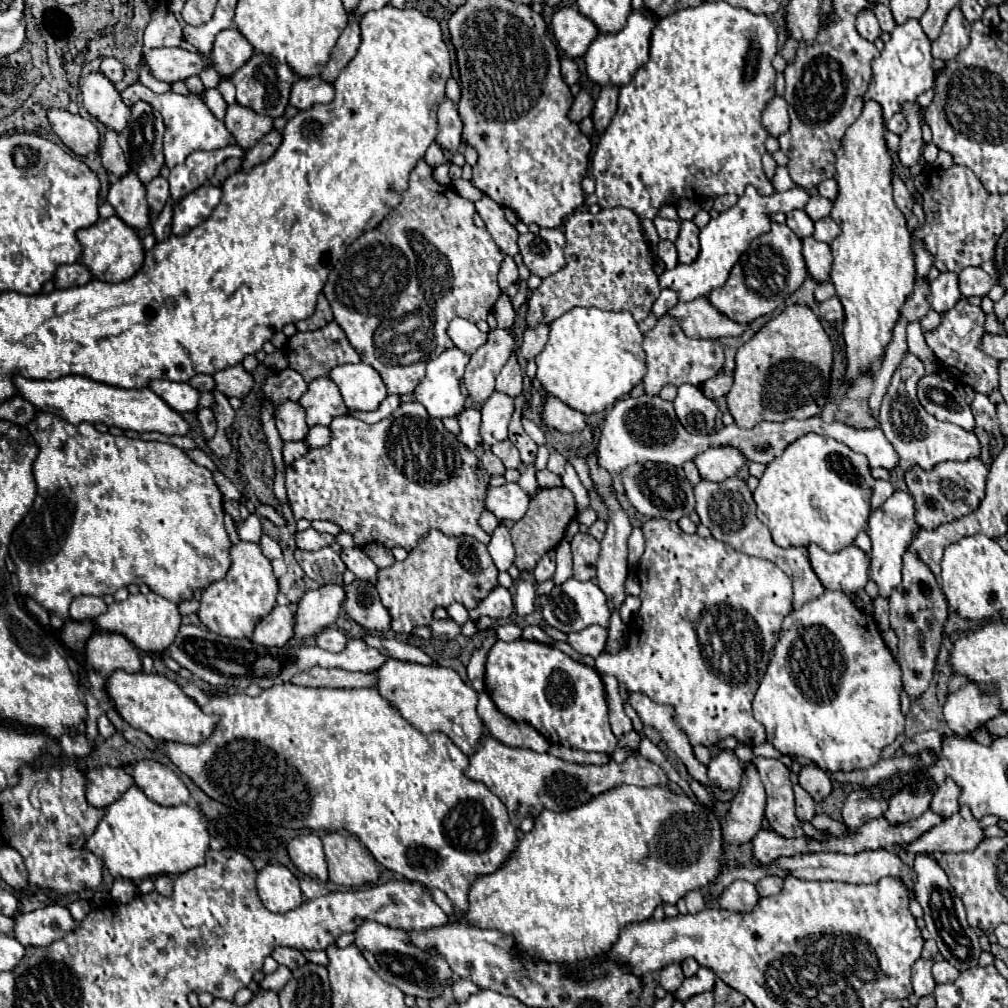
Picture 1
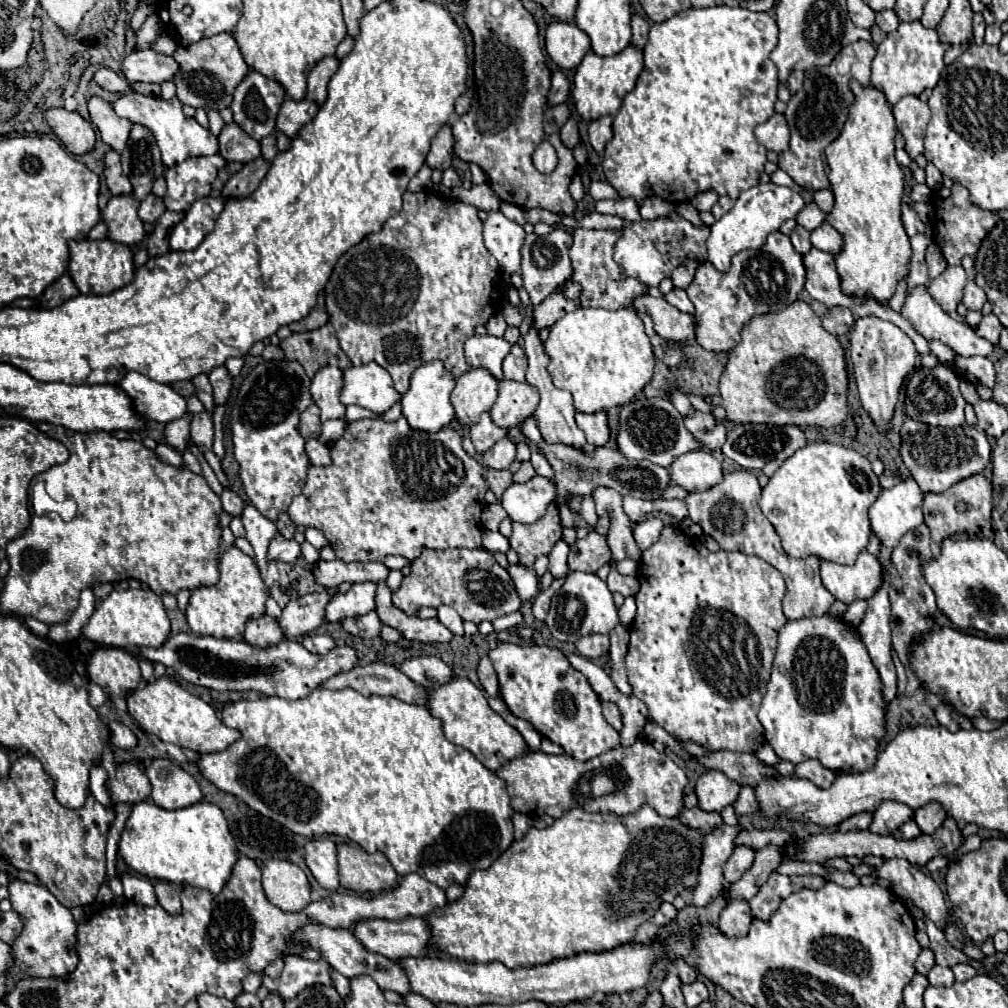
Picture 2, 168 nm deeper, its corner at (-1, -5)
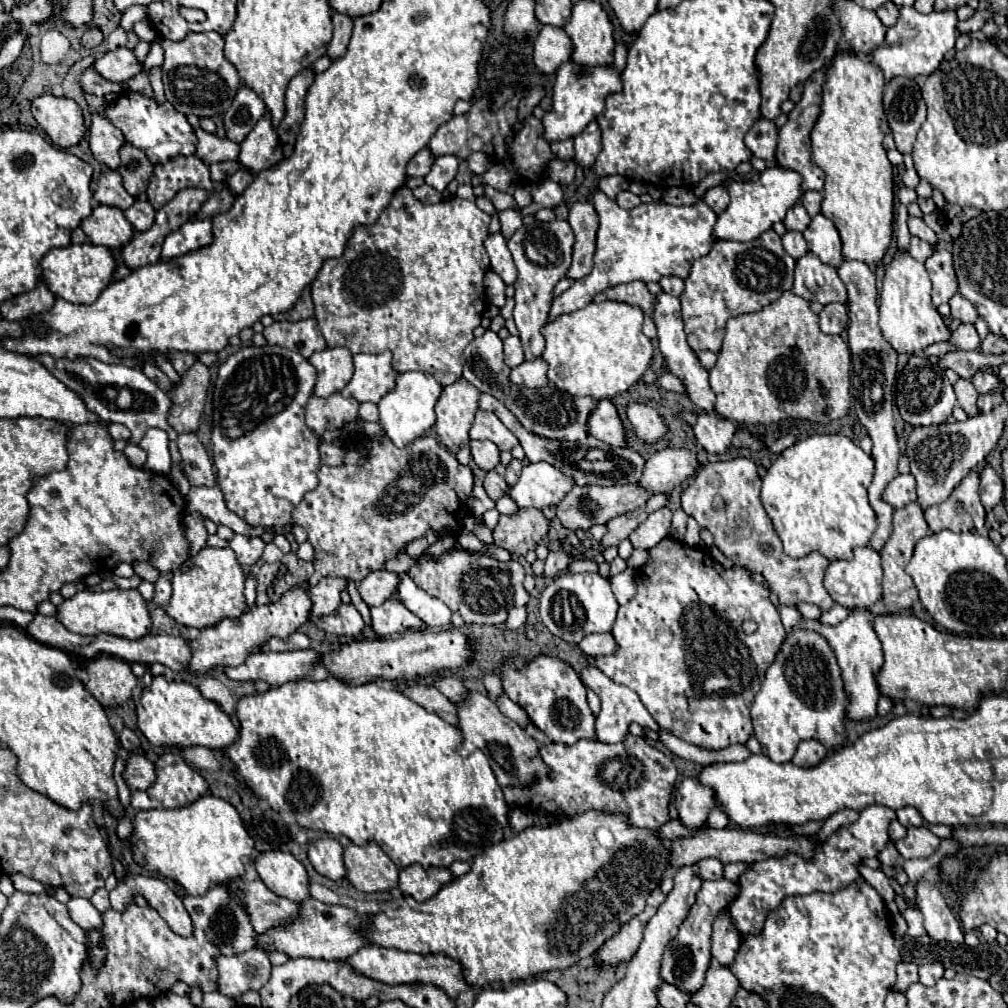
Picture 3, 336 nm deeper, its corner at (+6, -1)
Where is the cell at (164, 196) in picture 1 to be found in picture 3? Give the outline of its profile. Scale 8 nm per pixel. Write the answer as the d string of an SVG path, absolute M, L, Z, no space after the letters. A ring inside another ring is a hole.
M135 200L135 204L129 210L125 210L125 216L135 226L137 232L143 232L153 224L155 210L147 200Z

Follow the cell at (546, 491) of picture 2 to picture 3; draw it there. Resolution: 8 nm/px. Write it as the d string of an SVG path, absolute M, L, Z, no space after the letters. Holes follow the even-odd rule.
M547 462L527 464L515 486L509 488L511 500L519 508L555 506L573 488L573 480Z

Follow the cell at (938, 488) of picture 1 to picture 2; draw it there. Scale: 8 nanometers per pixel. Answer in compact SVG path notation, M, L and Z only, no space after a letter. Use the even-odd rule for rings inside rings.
M974 474L964 482L948 488L944 494L924 494L924 522L932 532L934 542L942 542L946 536L966 532L978 534L990 524L992 512L992 484L982 474Z

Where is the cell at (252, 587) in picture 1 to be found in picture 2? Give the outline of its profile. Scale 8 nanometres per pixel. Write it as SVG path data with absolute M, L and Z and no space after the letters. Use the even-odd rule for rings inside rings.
M230 546L226 552L220 554L218 572L220 580L214 586L202 586L192 590L186 608L186 622L194 634L208 634L214 638L230 640L244 632L248 620L260 618L260 614L264 614L264 602L268 598L268 592L254 560L236 546Z

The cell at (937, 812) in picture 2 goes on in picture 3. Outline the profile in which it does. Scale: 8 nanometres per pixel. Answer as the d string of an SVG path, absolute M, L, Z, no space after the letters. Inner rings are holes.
M901 808L901 810L897 810L897 820L899 820L905 828L923 826L923 824L925 824L917 808Z

